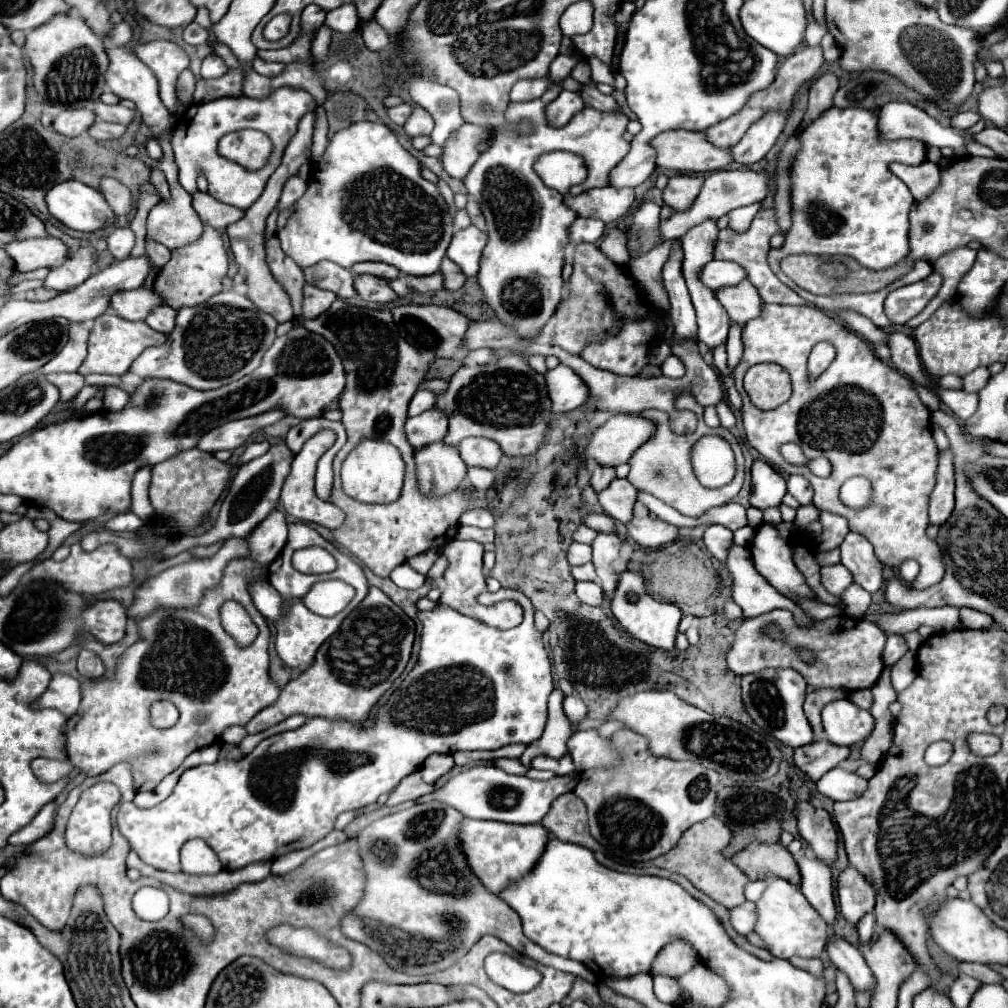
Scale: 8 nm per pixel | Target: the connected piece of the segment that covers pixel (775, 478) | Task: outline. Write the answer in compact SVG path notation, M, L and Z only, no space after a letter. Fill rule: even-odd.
M755 460L751 468L751 506L765 510L769 506L779 506L781 498L787 494L787 484L779 472L775 472L767 462Z

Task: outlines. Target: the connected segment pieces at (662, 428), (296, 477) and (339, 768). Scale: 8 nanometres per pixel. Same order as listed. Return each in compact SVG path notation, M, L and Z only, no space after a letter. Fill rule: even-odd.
M685 394L685 398L677 398L677 408L685 408L685 410L691 410L691 412L697 414L699 424L697 424L695 436L677 436L675 432L671 432L667 412L645 410L643 412L645 418L653 418L657 422L657 434L645 446L641 446L641 450L637 450L637 454L633 454L633 458L629 460L631 472L629 472L627 478L629 480L641 480L641 490L643 492L649 492L649 494L657 496L659 500L673 506L677 512L681 512L685 516L697 518L713 506L721 506L721 504L731 502L731 498L735 498L739 494L739 490L743 486L743 480L745 480L745 460L743 460L743 452L741 452L741 446L739 446L737 438L729 430L725 430L725 428L707 428L707 425L703 422L703 406L697 406L697 402L693 402L693 398L689 398L689 394ZM707 434L717 434L717 436L725 438L731 444L731 448L735 452L735 458L737 458L737 476L735 476L735 480L729 482L727 486L721 486L721 488L715 488L715 490L709 490L709 488L701 486L695 472L693 472L693 466L691 466L691 448L701 436L707 436Z
M321 430L317 432L309 442L305 442L305 446L301 448L301 452L295 456L293 460L293 466L291 466L291 474L287 476L285 480L285 486L283 486L283 492L281 492L281 505L285 512L293 518L299 518L299 520L307 520L307 522L315 522L315 524L321 524L329 530L337 530L343 520L345 520L345 514L341 514L341 510L337 510L335 504L331 502L325 502L318 498L314 489L314 478L317 468L317 460L323 456L323 452L335 442L335 434L331 430Z
M501 588L493 594L493 600L515 600L521 604L523 622L511 630L497 630L441 602L437 602L435 610L419 612L423 624L419 662L379 710L373 728L357 730L349 722L311 718L297 730L265 738L241 760L217 760L215 764L185 770L171 796L153 808L137 808L133 802L121 804L117 814L119 832L127 838L137 856L157 870L179 872L179 850L191 838L205 838L225 870L239 870L253 862L273 860L313 846L333 830L341 812L377 802L377 798L395 788L401 778L419 770L433 752L497 750L515 742L529 746L539 740L547 724L547 698L553 690L551 664L549 656L545 656L543 636L535 628L531 602L525 594Z

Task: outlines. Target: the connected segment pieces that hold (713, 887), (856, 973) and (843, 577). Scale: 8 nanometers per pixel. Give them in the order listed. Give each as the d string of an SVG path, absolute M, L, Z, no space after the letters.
M709 818L705 822L693 824L681 836L681 842L673 850L669 850L669 854L663 854L661 858L647 862L647 866L659 866L669 872L677 872L677 874L685 876L695 888L699 888L701 892L705 892L707 896L717 900L719 904L723 904L727 908L735 908L745 902L743 890L745 890L745 884L749 882L749 878L731 860L727 860L723 856L723 850L729 844L729 840L731 840L731 830L719 818Z
M833 936L833 942L827 946L829 958L831 962L849 976L849 980L853 982L853 988L857 992L867 992L871 994L875 988L875 978L873 972L869 970L869 966L865 964L865 958L861 956L861 950L849 942L845 942L843 938Z
M827 566L827 568L821 568L821 582L823 586L835 594L835 596L841 596L843 590L853 582L849 570L845 570L845 566Z

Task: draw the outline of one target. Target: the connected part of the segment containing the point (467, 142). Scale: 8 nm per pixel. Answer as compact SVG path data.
M467 124L465 128L461 128L461 134L453 138L453 142L447 142L441 160L443 160L445 172L451 178L463 180L467 176L473 162L479 158L477 144L485 138L485 134L487 134L485 128L477 124Z

